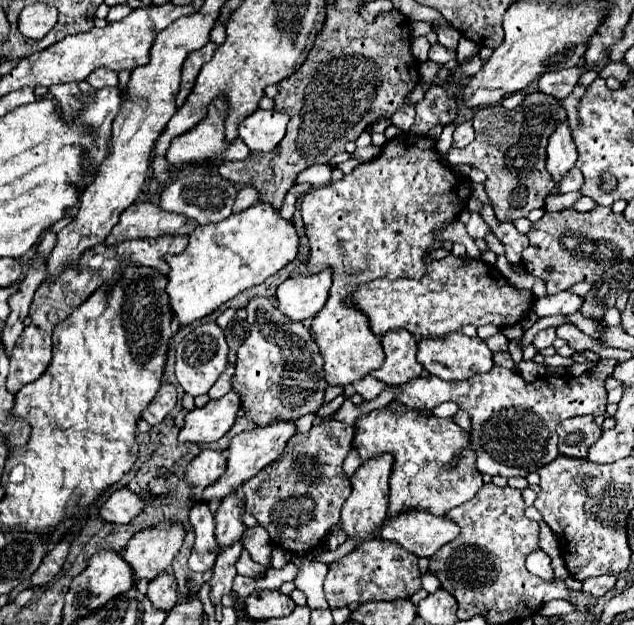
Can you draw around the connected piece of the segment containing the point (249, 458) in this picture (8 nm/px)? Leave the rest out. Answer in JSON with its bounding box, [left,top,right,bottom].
[195,420,297,502]

